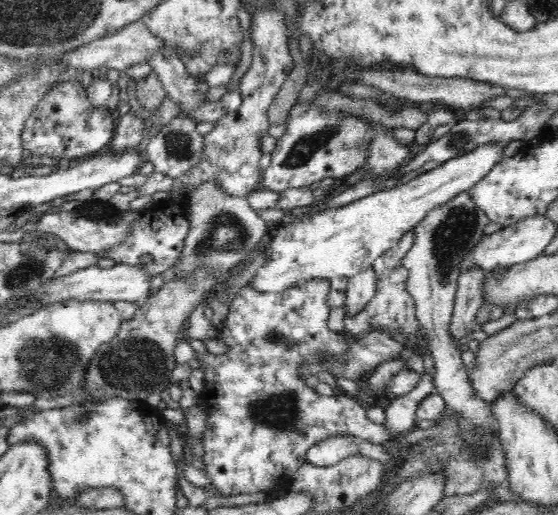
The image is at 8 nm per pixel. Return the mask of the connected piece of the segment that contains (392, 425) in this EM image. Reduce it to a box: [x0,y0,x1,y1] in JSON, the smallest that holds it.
[383,373,435,441]

